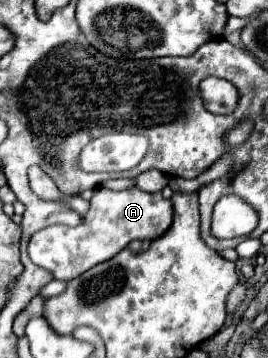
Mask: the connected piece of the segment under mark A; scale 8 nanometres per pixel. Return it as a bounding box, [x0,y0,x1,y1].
[28,188,174,280]

